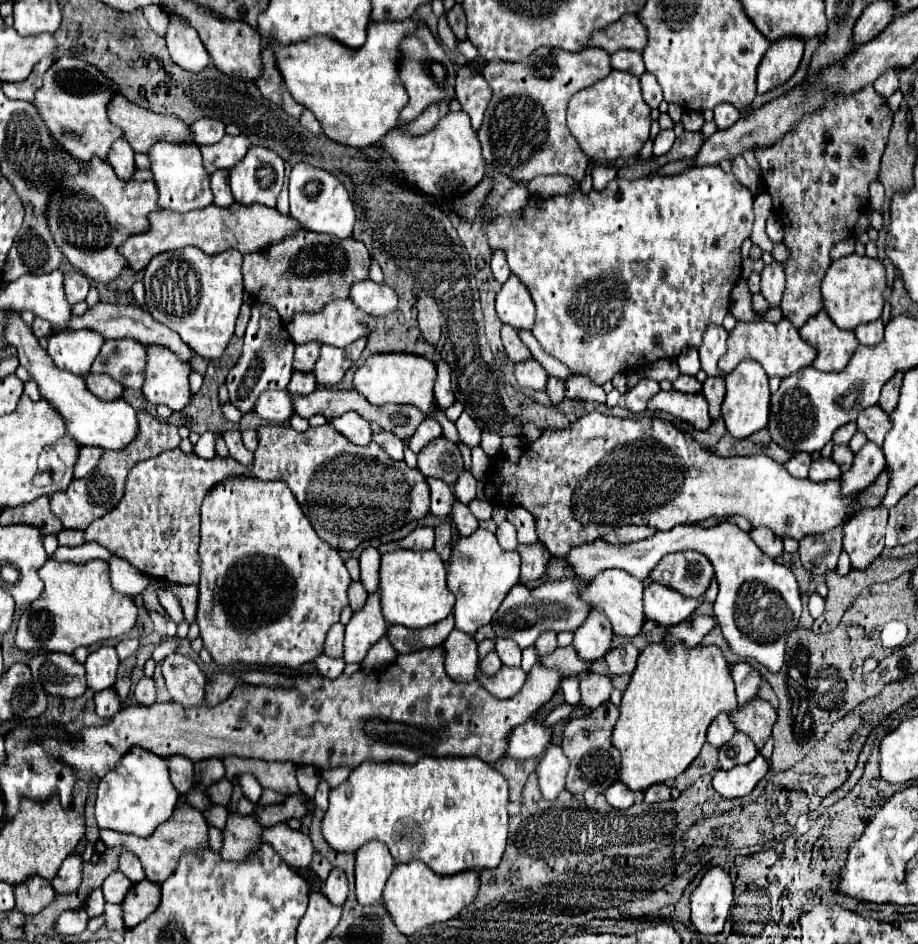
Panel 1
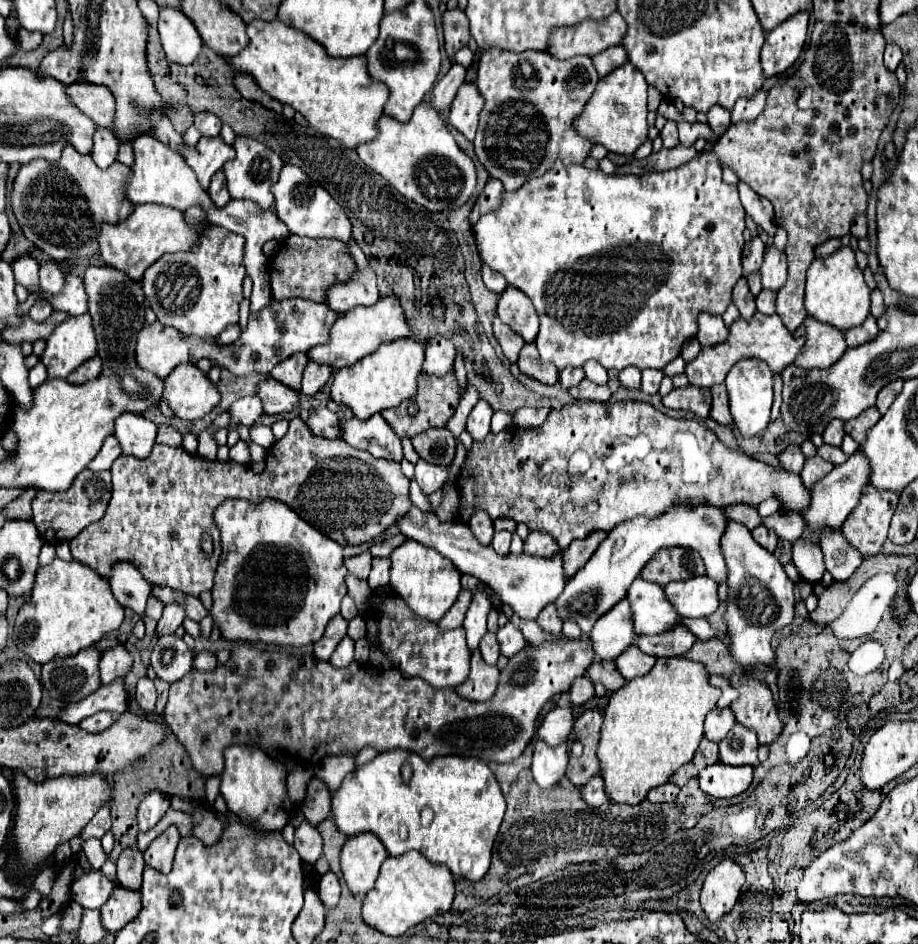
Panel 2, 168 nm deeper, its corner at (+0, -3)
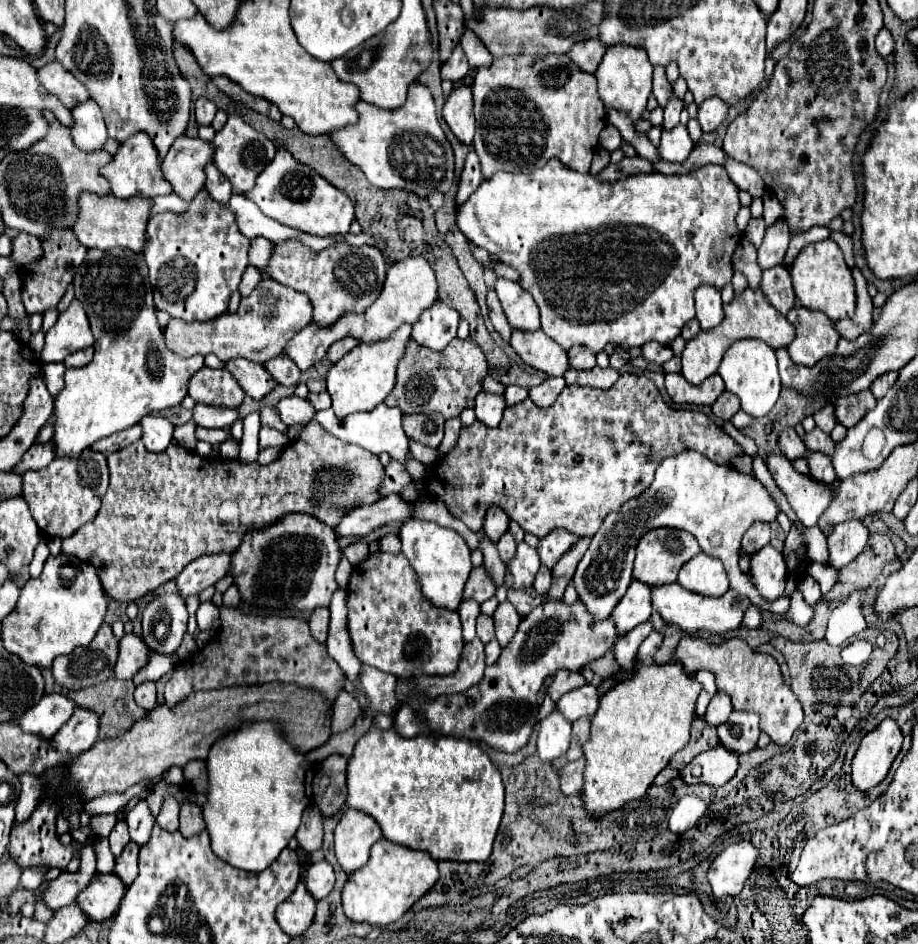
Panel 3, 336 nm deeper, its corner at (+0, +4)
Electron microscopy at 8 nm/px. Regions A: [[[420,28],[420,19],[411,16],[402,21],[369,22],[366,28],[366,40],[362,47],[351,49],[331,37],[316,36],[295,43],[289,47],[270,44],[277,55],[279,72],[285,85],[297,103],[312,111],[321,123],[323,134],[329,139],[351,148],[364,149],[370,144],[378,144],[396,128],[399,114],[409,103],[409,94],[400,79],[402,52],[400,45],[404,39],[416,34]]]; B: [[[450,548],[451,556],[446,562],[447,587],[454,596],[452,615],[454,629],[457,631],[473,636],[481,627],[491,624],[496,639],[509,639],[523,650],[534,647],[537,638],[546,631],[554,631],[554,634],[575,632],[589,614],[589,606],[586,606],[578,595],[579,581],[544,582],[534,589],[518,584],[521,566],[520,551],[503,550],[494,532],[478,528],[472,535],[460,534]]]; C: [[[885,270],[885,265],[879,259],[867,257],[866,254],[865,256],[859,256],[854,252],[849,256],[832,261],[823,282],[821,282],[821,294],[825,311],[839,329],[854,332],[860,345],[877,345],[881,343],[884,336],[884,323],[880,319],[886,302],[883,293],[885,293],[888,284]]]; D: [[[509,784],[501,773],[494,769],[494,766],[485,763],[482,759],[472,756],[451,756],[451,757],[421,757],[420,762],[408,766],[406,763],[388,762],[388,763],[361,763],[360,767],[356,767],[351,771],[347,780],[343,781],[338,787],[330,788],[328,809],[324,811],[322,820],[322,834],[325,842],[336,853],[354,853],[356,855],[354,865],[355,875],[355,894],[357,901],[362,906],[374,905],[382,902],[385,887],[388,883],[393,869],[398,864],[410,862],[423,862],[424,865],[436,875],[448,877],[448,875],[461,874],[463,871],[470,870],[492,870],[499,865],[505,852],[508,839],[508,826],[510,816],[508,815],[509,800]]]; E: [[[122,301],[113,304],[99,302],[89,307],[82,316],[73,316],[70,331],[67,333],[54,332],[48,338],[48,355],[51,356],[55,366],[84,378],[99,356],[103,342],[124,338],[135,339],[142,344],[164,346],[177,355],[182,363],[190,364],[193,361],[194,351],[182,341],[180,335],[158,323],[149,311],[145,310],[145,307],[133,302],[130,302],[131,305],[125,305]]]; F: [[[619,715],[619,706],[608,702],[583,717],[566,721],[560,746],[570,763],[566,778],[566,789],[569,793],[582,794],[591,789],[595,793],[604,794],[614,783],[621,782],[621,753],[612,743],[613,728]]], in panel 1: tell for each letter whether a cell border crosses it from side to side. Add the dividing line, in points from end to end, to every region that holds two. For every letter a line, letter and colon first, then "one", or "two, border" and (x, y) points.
A: one
B: two, border (518, 584), (515, 584), (506, 593), (492, 615), (490, 623)
C: two, border (879, 320), (861, 323), (853, 331)
D: two, border (354, 854), (367, 842), (378, 841), (386, 846), (389, 854), (397, 864)
E: two, border (71, 329), (91, 328), (105, 339)
F: one

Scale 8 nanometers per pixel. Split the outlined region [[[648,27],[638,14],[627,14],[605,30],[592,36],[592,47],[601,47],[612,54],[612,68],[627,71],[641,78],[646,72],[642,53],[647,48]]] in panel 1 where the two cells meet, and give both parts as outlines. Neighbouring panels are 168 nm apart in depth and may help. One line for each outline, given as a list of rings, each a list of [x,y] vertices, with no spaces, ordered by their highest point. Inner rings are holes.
[[[627,14],[620,22],[615,22],[605,30],[599,30],[592,36],[592,47],[601,47],[609,54],[630,50],[644,53],[648,43],[648,27],[645,27],[638,14]]]
[[[630,50],[616,51],[615,54],[612,54],[612,68],[627,71],[638,78],[641,78],[646,72],[642,53]]]

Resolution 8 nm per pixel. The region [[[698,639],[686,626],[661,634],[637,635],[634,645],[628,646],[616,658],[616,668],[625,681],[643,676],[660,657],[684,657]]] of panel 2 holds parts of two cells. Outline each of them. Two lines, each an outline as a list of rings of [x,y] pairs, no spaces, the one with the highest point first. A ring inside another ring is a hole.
[[[677,626],[674,630],[661,634],[637,635],[634,645],[637,649],[656,658],[684,657],[698,639],[686,626]]]
[[[635,645],[628,646],[620,656],[616,658],[616,668],[625,678],[625,681],[643,676],[653,667],[657,658],[636,648]]]

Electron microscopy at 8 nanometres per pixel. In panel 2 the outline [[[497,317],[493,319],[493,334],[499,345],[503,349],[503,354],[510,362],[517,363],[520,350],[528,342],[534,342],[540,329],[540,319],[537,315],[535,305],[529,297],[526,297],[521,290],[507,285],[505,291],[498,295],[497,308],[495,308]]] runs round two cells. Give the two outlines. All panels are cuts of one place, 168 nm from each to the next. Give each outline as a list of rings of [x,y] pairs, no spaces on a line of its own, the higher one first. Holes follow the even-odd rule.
[[[507,285],[498,295],[497,317],[507,324],[513,332],[523,337],[525,343],[534,342],[540,329],[540,319],[535,305],[521,290]]]
[[[495,317],[492,324],[493,334],[495,334],[497,342],[499,342],[499,345],[503,349],[503,354],[511,363],[517,363],[520,350],[526,344],[525,340],[519,334],[513,332],[499,317]]]

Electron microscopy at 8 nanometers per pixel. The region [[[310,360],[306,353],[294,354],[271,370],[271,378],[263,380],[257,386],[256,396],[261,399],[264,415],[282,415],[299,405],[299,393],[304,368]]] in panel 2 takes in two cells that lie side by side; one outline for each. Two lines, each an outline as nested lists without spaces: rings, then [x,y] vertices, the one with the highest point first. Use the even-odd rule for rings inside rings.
[[[306,353],[294,354],[281,363],[274,366],[270,375],[274,380],[281,382],[281,385],[288,386],[290,390],[301,390],[304,368],[310,360]]]
[[[273,377],[259,383],[256,396],[261,399],[264,415],[285,416],[286,413],[298,407],[300,400],[298,391],[281,385],[281,382],[274,380]]]

